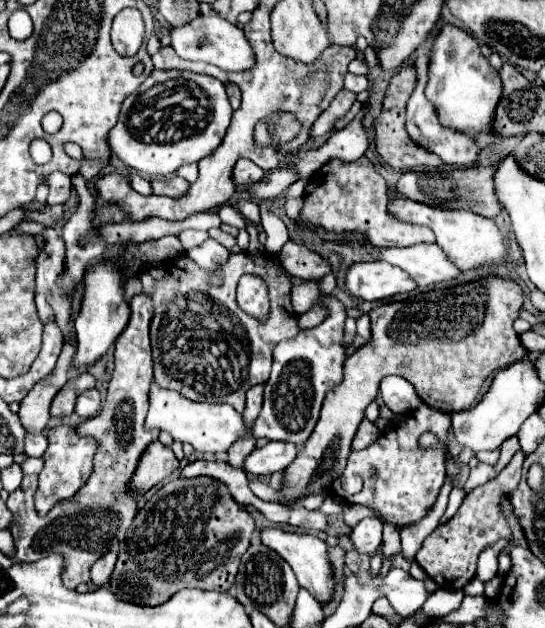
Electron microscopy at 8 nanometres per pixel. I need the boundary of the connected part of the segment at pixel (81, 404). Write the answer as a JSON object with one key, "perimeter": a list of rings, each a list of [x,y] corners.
{"perimeter":[[[86,389],[86,391],[82,391],[80,395],[78,395],[78,399],[76,399],[76,413],[80,415],[80,417],[84,417],[84,419],[90,419],[90,417],[94,417],[98,411],[100,411],[100,407],[102,407],[102,403],[100,403],[100,393],[98,393],[98,389]]]}

